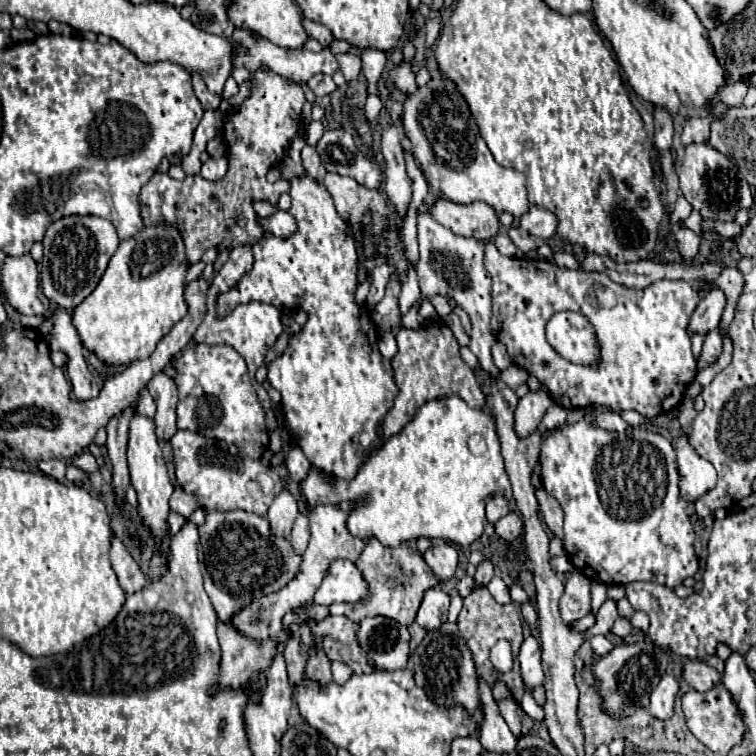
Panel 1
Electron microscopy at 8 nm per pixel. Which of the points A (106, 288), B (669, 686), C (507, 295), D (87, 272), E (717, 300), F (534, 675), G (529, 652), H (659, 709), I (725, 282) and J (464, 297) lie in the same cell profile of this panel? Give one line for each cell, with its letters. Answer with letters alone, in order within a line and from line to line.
A
B H
C
D
E
F G
I
J

